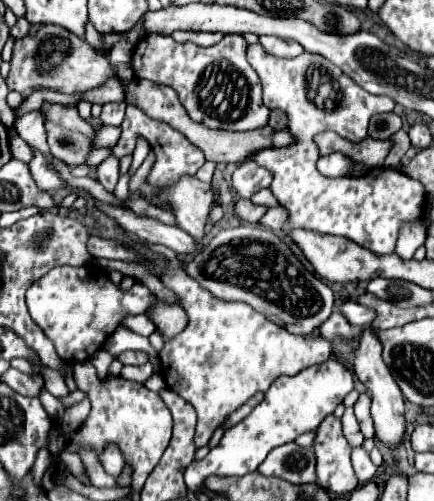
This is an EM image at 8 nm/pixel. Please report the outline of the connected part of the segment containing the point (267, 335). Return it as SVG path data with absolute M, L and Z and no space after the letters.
M176 256L164 268L162 282L180 296L180 306L188 312L188 318L190 318L190 324L186 326L184 332L180 332L176 338L164 342L164 348L160 352L160 362L166 368L166 370L162 370L166 386L172 392L180 394L186 402L190 402L194 406L196 414L198 414L196 436L194 436L194 444L198 448L208 444L208 440L214 434L214 430L232 412L236 412L246 400L250 400L256 392L266 392L270 388L270 384L280 374L294 376L300 370L304 370L308 366L314 366L314 364L322 364L332 356L332 346L322 336L318 336L318 338L294 336L294 334L286 332L282 326L266 320L262 314L254 312L244 302L224 302L220 298L214 298L194 278L184 274L184 270L180 268Z

